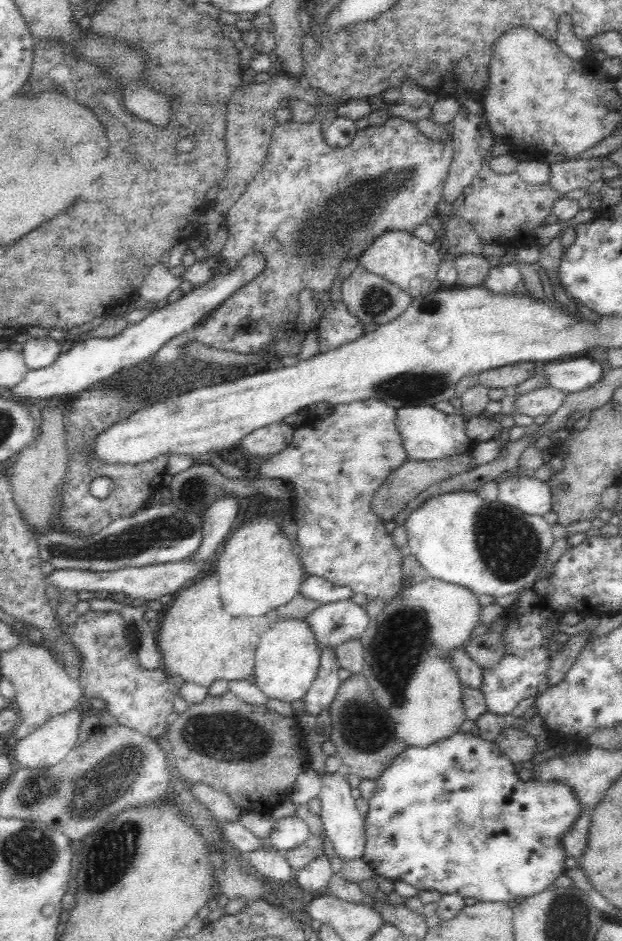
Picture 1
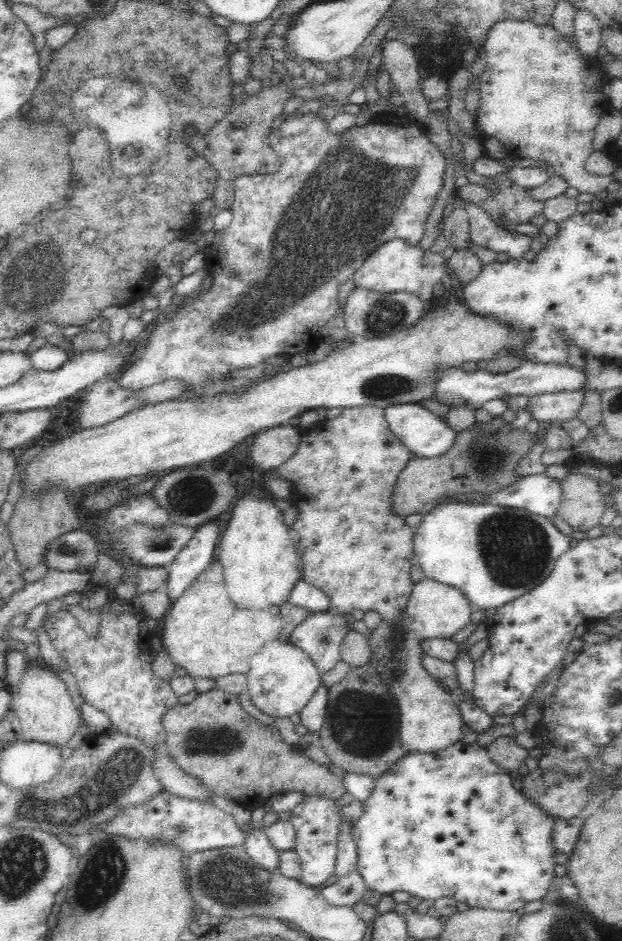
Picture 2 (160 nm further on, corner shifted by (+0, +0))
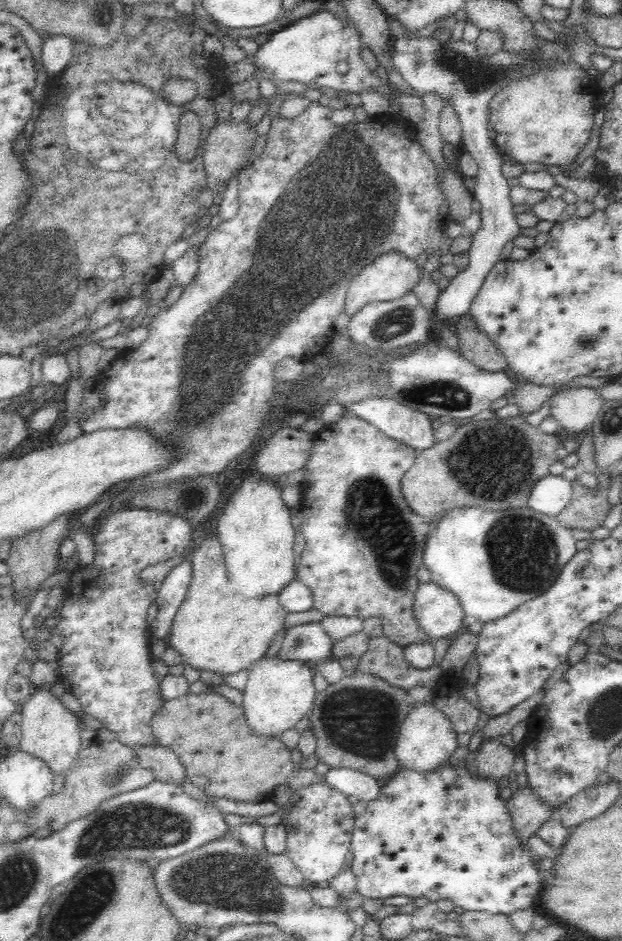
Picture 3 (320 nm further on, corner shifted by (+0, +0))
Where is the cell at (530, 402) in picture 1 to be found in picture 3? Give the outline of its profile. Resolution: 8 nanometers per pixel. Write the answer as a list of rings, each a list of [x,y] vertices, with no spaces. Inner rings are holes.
[[[594,387],[568,389],[553,398],[550,415],[558,421],[561,430],[568,433],[581,433],[591,429],[596,416],[602,412],[601,408],[605,402],[606,400],[600,396],[600,393]]]

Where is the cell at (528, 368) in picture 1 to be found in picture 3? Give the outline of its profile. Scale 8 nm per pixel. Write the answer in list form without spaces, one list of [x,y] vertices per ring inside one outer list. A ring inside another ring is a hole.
[[[470,314],[459,318],[454,333],[458,338],[459,353],[468,362],[490,372],[502,371],[507,367],[504,354],[484,331],[479,330]]]

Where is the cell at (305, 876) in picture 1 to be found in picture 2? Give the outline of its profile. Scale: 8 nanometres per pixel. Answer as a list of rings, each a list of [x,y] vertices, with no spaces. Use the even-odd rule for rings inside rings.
[[[315,793],[306,795],[300,805],[290,810],[288,821],[296,832],[293,849],[298,855],[302,869],[300,882],[320,888],[330,876],[335,874],[338,836],[340,836],[340,826],[344,822],[344,818],[341,816],[342,809],[336,805],[336,801],[328,799],[322,793]]]

